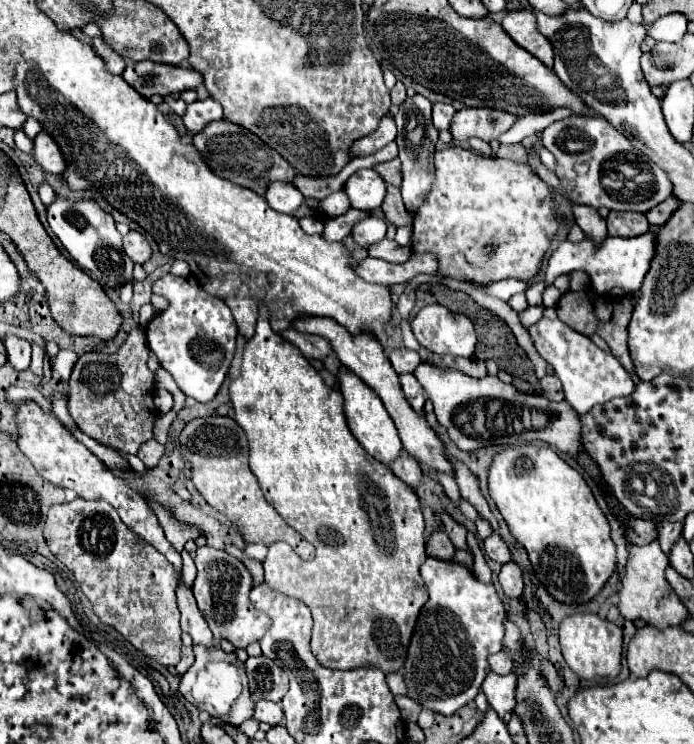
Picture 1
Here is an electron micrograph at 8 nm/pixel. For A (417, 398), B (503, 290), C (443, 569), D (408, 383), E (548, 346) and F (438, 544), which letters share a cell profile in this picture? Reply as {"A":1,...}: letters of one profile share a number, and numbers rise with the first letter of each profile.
{"A":1,"B":2,"C":3,"D":1,"E":4,"F":5}

